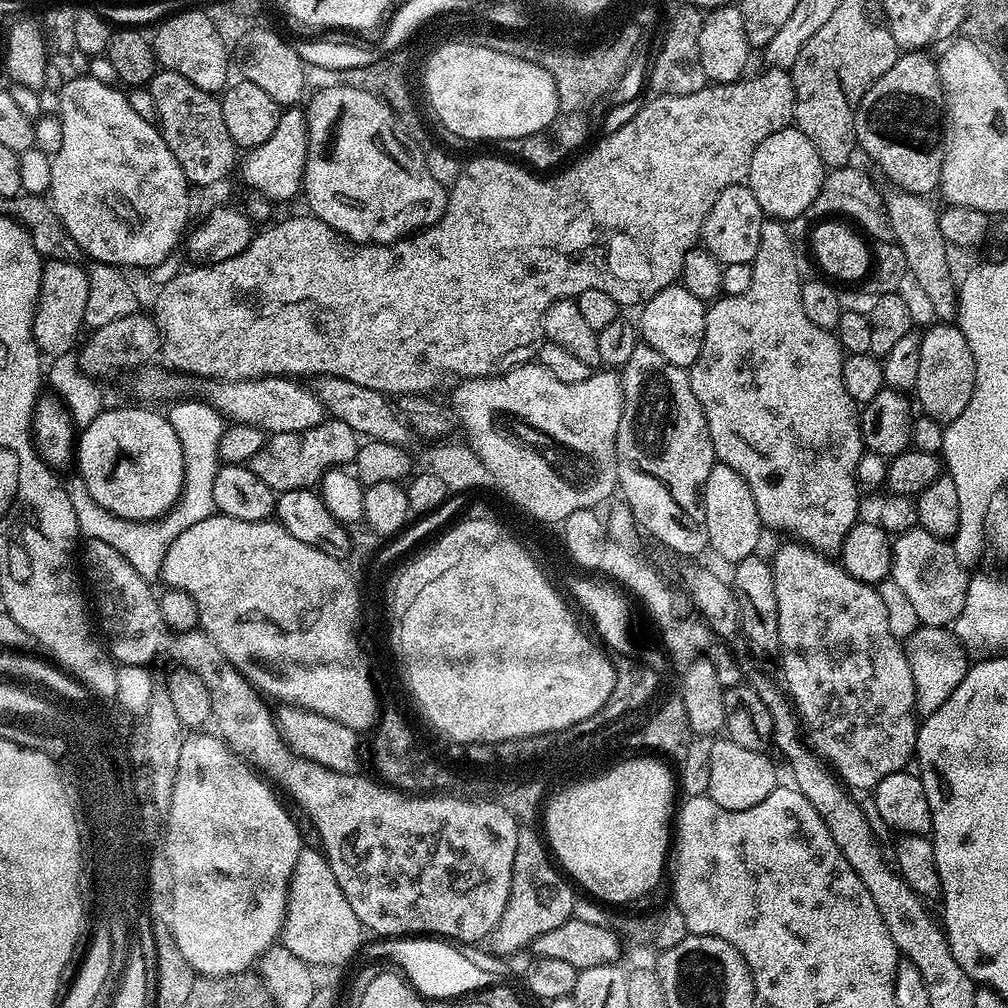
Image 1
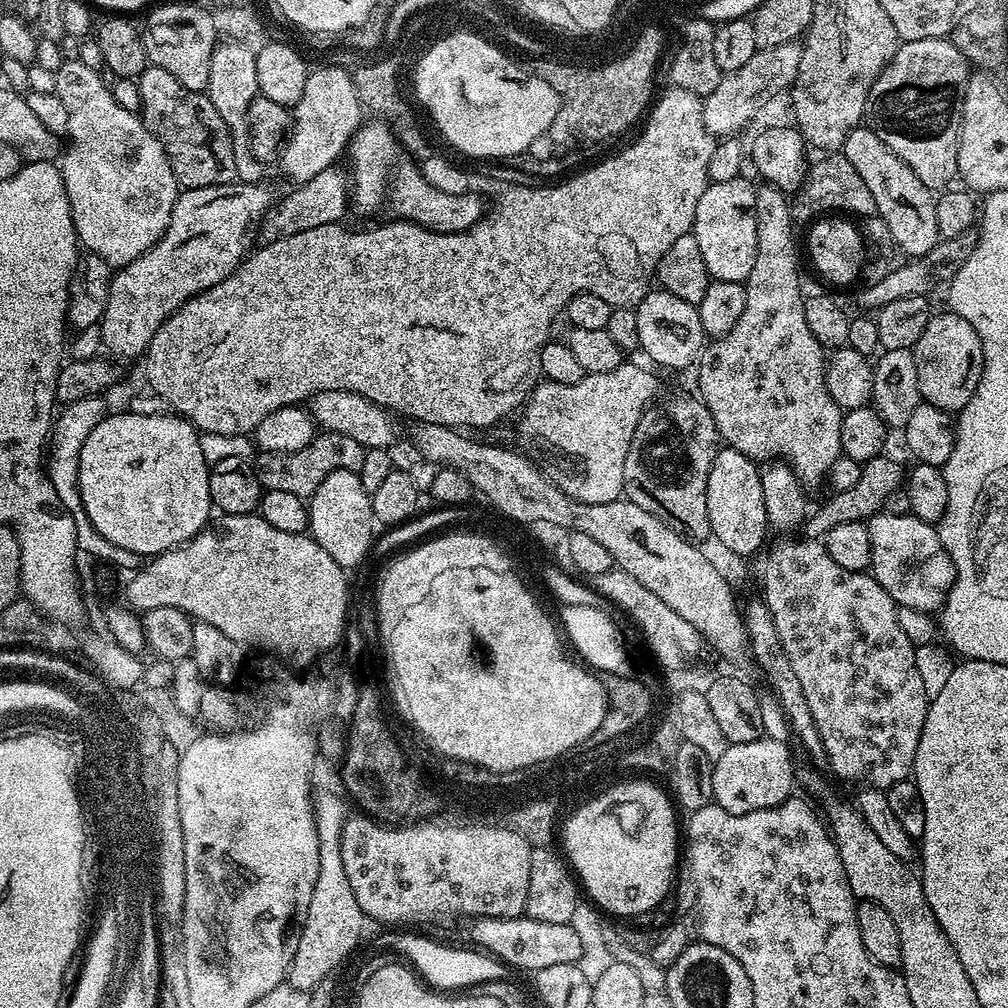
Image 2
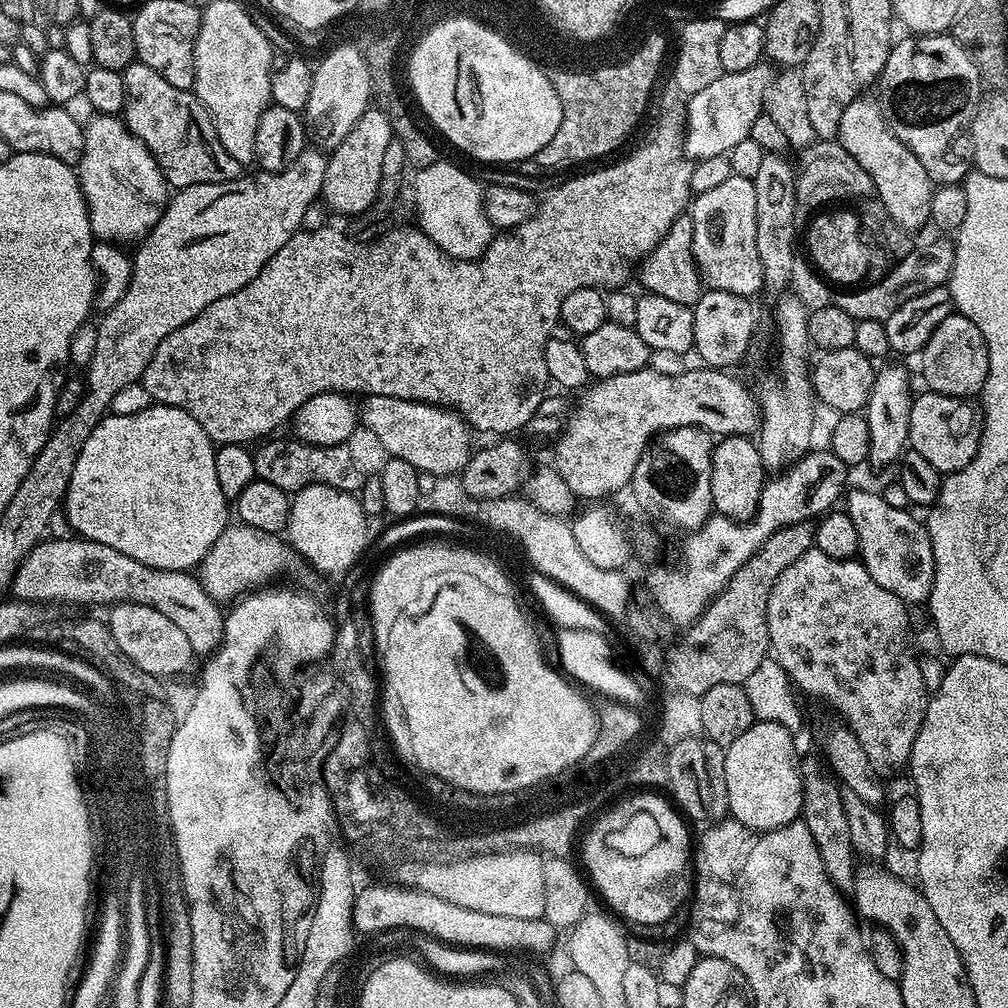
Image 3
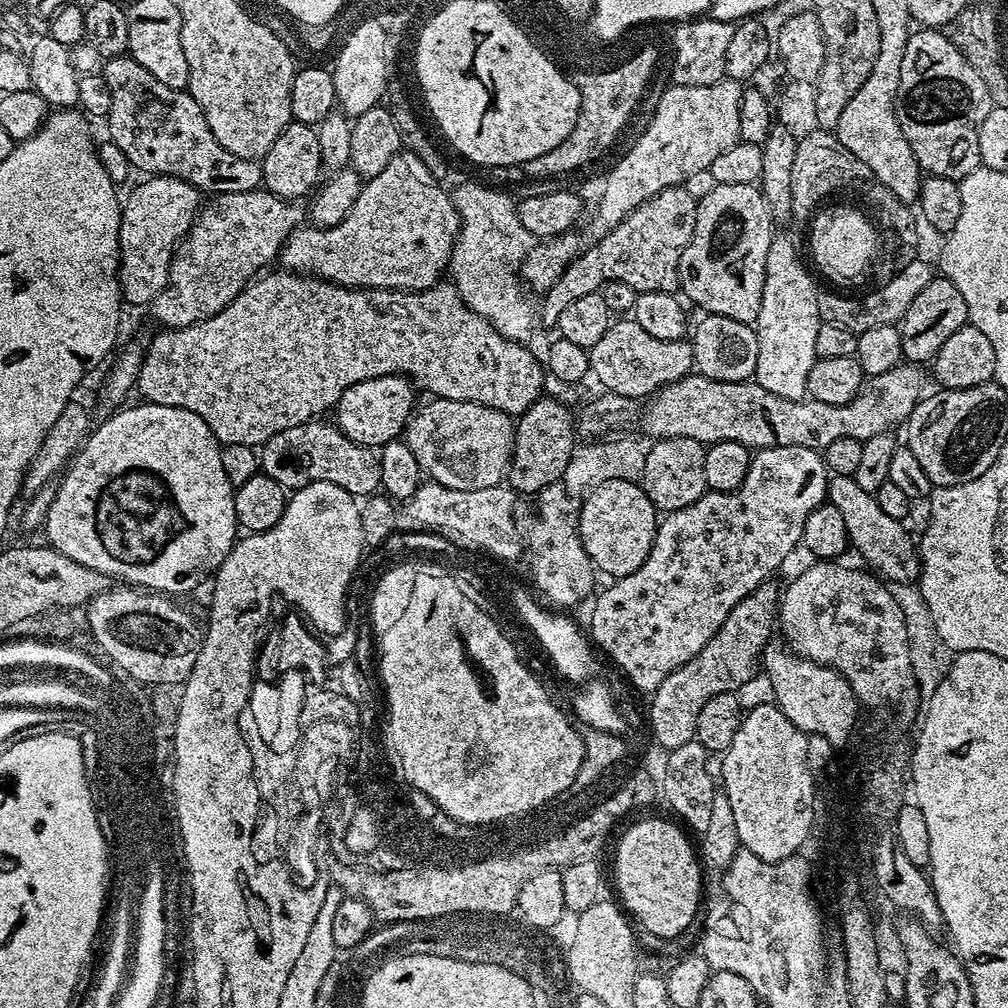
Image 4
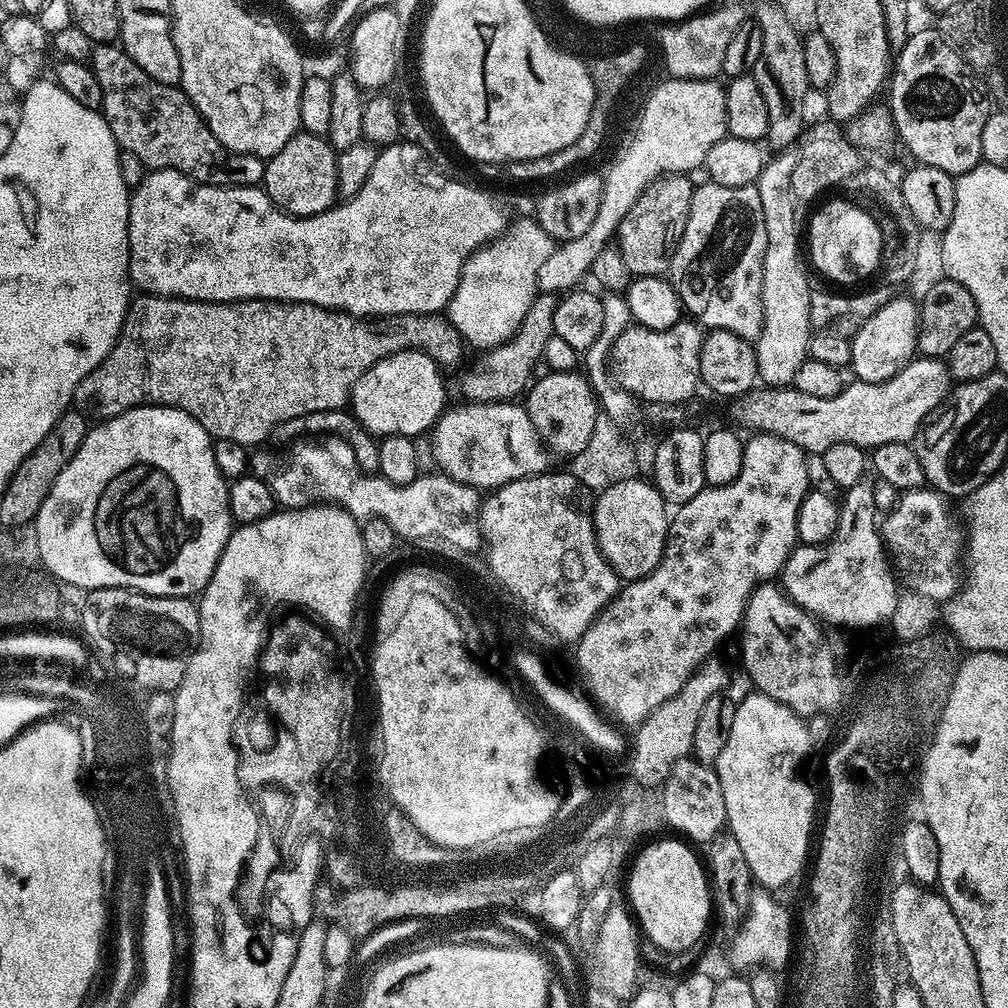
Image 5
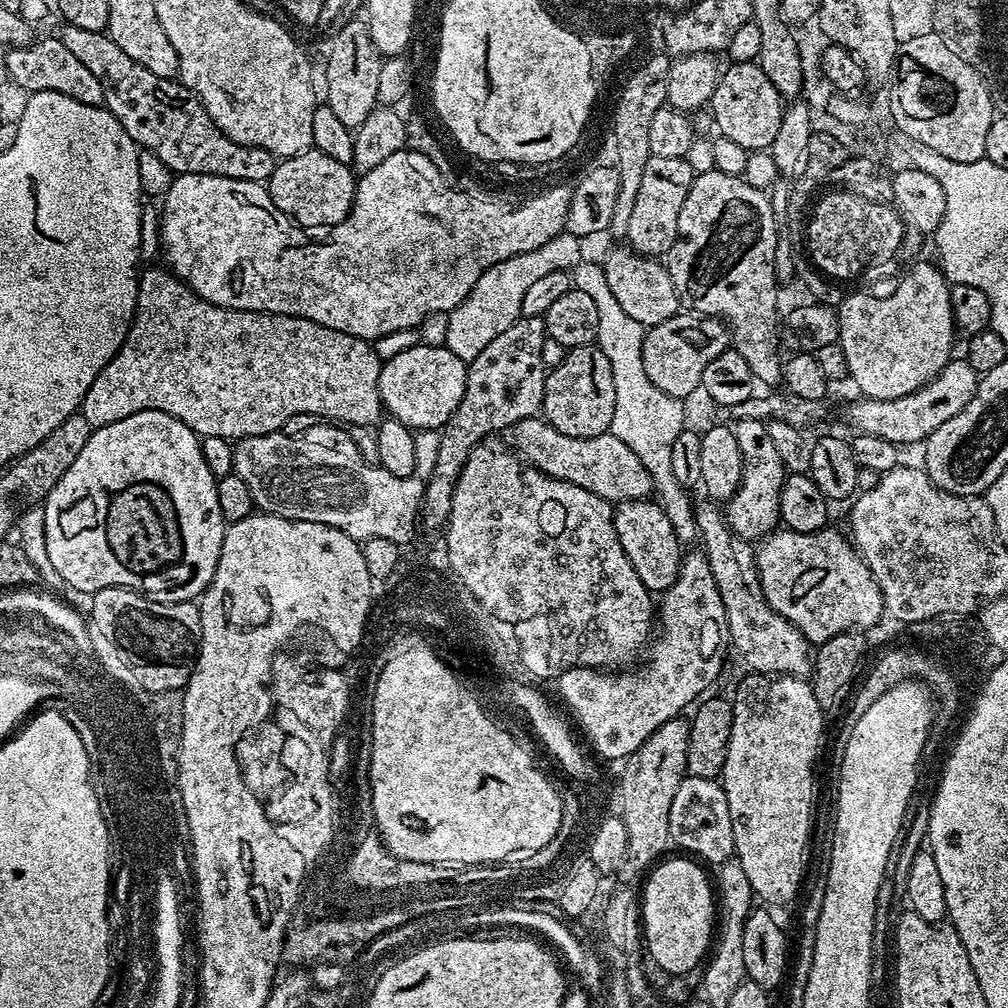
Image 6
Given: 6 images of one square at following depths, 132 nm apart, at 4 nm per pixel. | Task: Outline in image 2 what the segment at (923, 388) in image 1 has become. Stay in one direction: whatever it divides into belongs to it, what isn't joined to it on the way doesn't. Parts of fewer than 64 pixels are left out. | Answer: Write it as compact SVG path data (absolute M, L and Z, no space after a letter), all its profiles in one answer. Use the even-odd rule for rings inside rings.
M943 310L929 315L926 330L922 330L922 338L910 351L914 354L914 370L918 370L918 390L920 399L925 404L933 404L942 410L959 414L974 398L974 390L978 390L978 382L984 369L982 342L978 338L978 330L966 322L954 311Z

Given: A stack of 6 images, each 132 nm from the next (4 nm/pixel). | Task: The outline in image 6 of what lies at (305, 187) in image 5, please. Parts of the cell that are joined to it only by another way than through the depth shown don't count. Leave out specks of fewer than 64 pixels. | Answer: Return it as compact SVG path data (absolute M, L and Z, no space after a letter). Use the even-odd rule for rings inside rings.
M311 147L302 154L283 157L277 163L274 174L266 181L266 187L274 206L278 206L278 210L299 224L301 229L327 230L351 214L356 181L357 177L349 165Z

